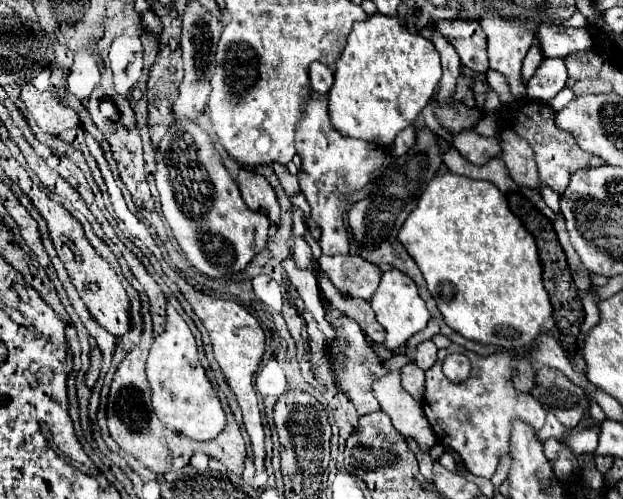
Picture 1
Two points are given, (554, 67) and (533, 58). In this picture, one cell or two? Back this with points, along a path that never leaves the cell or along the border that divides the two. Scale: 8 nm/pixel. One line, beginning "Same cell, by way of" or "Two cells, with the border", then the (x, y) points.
Two cells, with the border (527, 81), (534, 75), (534, 72), (536, 72), (536, 70), (540, 67), (540, 64), (542, 64), (545, 57)

